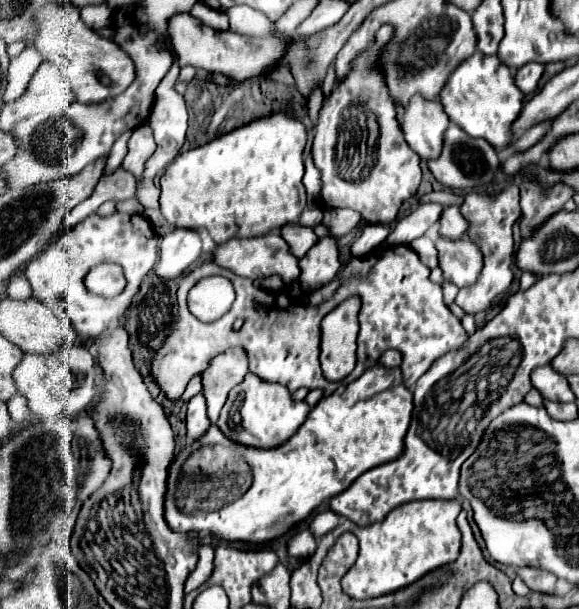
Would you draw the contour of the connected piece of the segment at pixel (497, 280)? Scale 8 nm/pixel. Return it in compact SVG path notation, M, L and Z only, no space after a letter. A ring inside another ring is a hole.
M508 185L502 193L498 193L492 199L484 195L468 193L464 203L460 205L462 215L466 215L466 221L470 221L470 241L474 241L474 245L478 245L478 249L484 255L484 267L478 281L474 285L468 285L466 289L460 289L456 295L456 305L462 307L466 313L486 311L498 295L508 291L508 287L514 281L512 267L514 267L516 249L514 249L512 227L520 215L518 201L520 201L520 189L516 185Z

